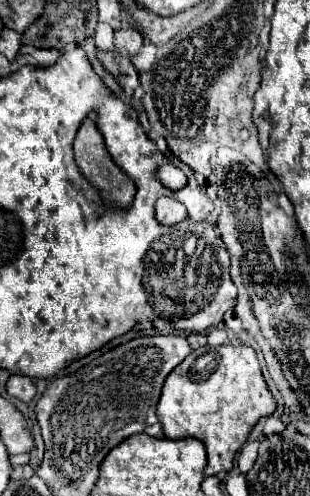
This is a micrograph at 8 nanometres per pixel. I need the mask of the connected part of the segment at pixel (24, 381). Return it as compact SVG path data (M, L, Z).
M20 373L10 375L10 379L6 381L6 391L8 391L8 395L18 397L18 399L22 399L26 403L36 395L36 387L30 381L30 377L22 377Z

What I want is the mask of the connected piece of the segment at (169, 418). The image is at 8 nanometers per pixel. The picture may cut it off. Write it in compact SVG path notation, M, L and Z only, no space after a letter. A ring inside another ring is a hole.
M222 345L222 347L200 347L178 365L178 369L172 369L170 377L166 377L162 395L158 401L158 421L162 423L164 437L168 439L184 439L194 437L204 443L206 455L208 455L208 467L204 469L204 475L218 475L226 473L234 465L234 457L240 451L240 447L246 443L246 437L250 429L256 425L260 417L266 417L274 413L276 401L272 399L266 381L260 371L260 363L256 359L256 351L246 345Z

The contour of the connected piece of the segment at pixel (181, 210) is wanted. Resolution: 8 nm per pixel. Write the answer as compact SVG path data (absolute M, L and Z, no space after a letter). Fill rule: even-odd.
M162 197L156 201L156 219L162 225L176 225L186 217L186 207L176 199Z

